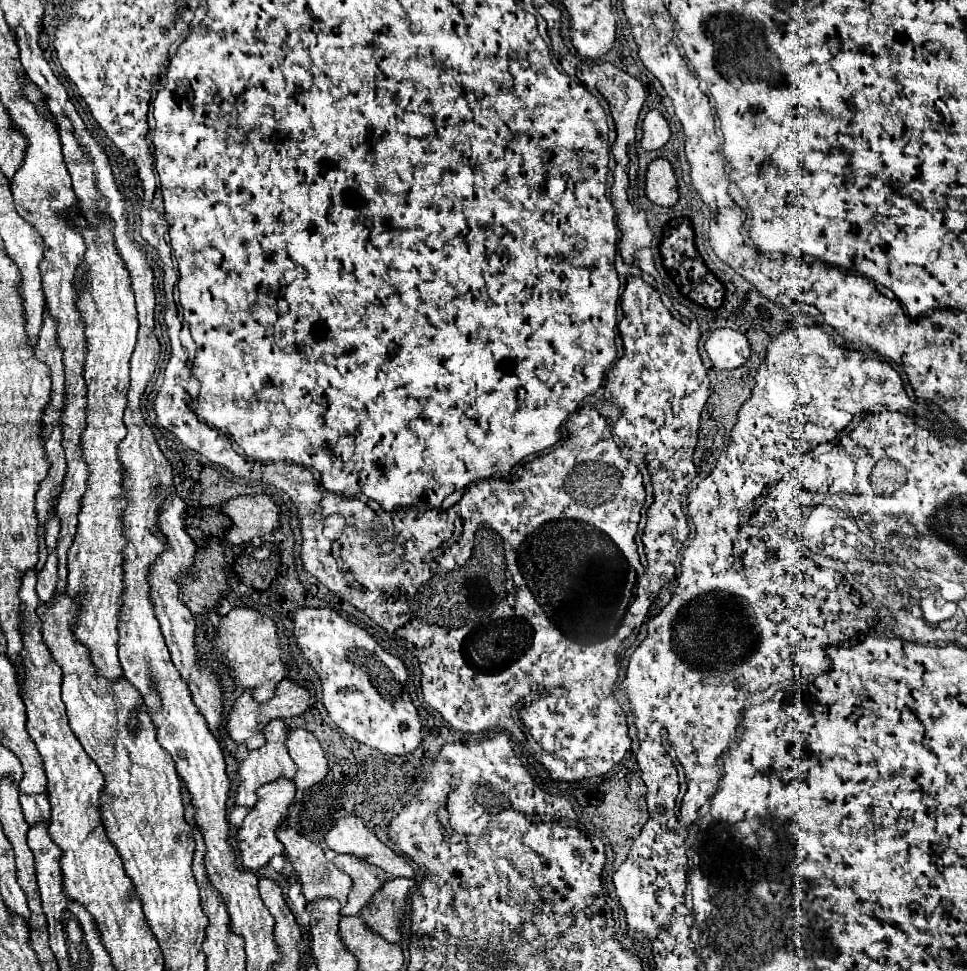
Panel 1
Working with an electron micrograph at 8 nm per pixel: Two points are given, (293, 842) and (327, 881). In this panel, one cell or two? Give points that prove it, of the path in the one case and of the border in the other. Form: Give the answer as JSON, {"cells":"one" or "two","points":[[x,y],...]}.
{"cells":"one","points":[[310,865]]}

